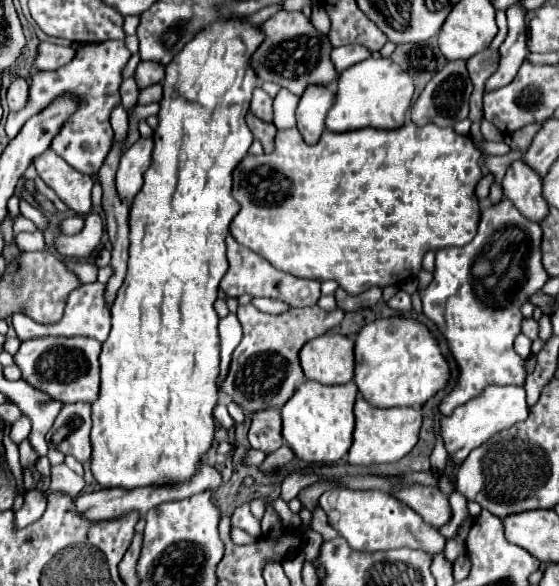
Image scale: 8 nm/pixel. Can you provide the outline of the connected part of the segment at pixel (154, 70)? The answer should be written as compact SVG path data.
M142 61L136 69L136 83L138 83L138 89L146 89L154 83L160 83L162 77L164 77L164 67L158 65L158 63L152 63L152 61Z

